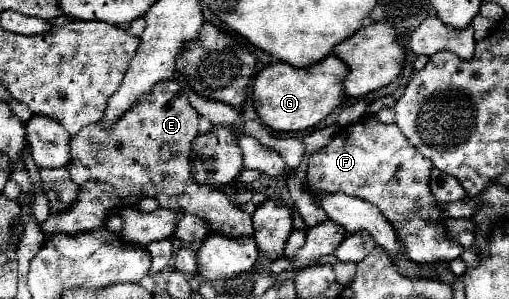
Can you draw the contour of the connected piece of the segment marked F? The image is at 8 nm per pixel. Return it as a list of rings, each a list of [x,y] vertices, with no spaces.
[[[368,115],[358,123],[344,127],[342,135],[336,135],[330,145],[310,155],[306,179],[312,189],[346,193],[374,203],[406,243],[406,255],[410,261],[452,261],[460,257],[464,249],[444,237],[444,227],[440,225],[444,215],[440,213],[440,203],[434,199],[428,187],[430,171],[430,159],[418,155],[416,147],[410,147],[410,141],[402,135],[402,131],[398,131],[396,123],[386,125],[374,115]]]

